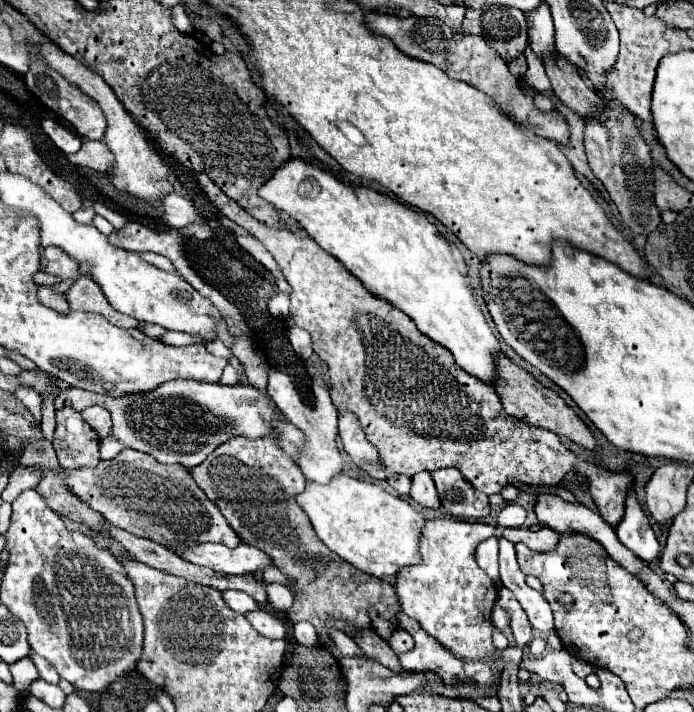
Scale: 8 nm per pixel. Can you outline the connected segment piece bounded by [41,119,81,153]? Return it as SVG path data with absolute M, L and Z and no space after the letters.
M43 119L43 121L41 121L41 129L43 129L43 133L45 133L63 153L75 153L75 151L79 151L81 139L79 139L75 133L71 133L69 129L65 129L63 125L59 125L57 121L53 121L53 119Z

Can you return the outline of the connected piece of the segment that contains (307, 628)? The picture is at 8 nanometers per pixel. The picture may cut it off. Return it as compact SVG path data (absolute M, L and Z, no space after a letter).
M301 621L301 623L295 623L293 627L293 637L299 645L303 647L317 647L319 645L319 637L315 633L315 627L307 621Z

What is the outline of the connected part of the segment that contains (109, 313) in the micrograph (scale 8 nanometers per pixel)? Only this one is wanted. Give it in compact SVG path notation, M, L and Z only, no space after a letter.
M81 275L75 285L67 291L67 301L71 305L71 309L79 309L79 311L93 311L93 313L101 313L105 315L113 325L129 329L129 327L137 327L137 319L127 317L119 311L115 311L111 307L111 303L107 303L107 297L103 295L101 287L89 277L89 275Z

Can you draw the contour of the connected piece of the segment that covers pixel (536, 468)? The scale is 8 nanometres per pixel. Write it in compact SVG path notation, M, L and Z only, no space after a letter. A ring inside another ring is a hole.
M193 173L193 177L225 217L247 229L275 257L287 283L293 287L293 321L311 335L313 351L327 363L333 405L339 413L351 411L357 415L367 441L379 451L389 477L413 477L419 471L455 467L477 491L493 495L501 493L509 477L549 491L549 487L555 487L565 477L569 465L577 465L589 479L589 491L601 517L613 523L613 527L621 523L625 495L633 483L630 472L607 471L579 461L555 433L509 417L489 383L463 371L453 355L419 333L403 311L363 291L363 285L309 235L293 233L289 227L259 223L205 173ZM357 313L375 315L375 321L359 325L355 321ZM367 363L371 363L371 369L367 369Z

